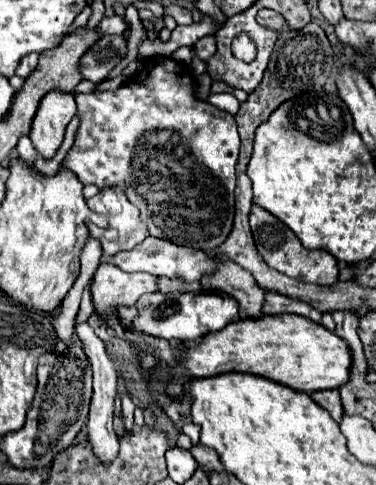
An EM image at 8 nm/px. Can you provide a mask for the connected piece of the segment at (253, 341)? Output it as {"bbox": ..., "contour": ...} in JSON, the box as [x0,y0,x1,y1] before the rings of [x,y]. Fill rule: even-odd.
{"bbox":[166,314,352,396],"contour":[[[286,314],[260,316],[260,320],[244,318],[228,328],[222,328],[216,334],[208,334],[202,344],[188,348],[182,354],[182,360],[174,364],[176,380],[170,382],[166,392],[172,396],[180,396],[184,374],[192,378],[204,378],[232,370],[258,374],[274,382],[286,384],[292,390],[312,394],[318,390],[340,388],[350,380],[352,352],[350,346],[340,340],[340,336],[326,330],[322,324],[306,320],[304,316]]]}

